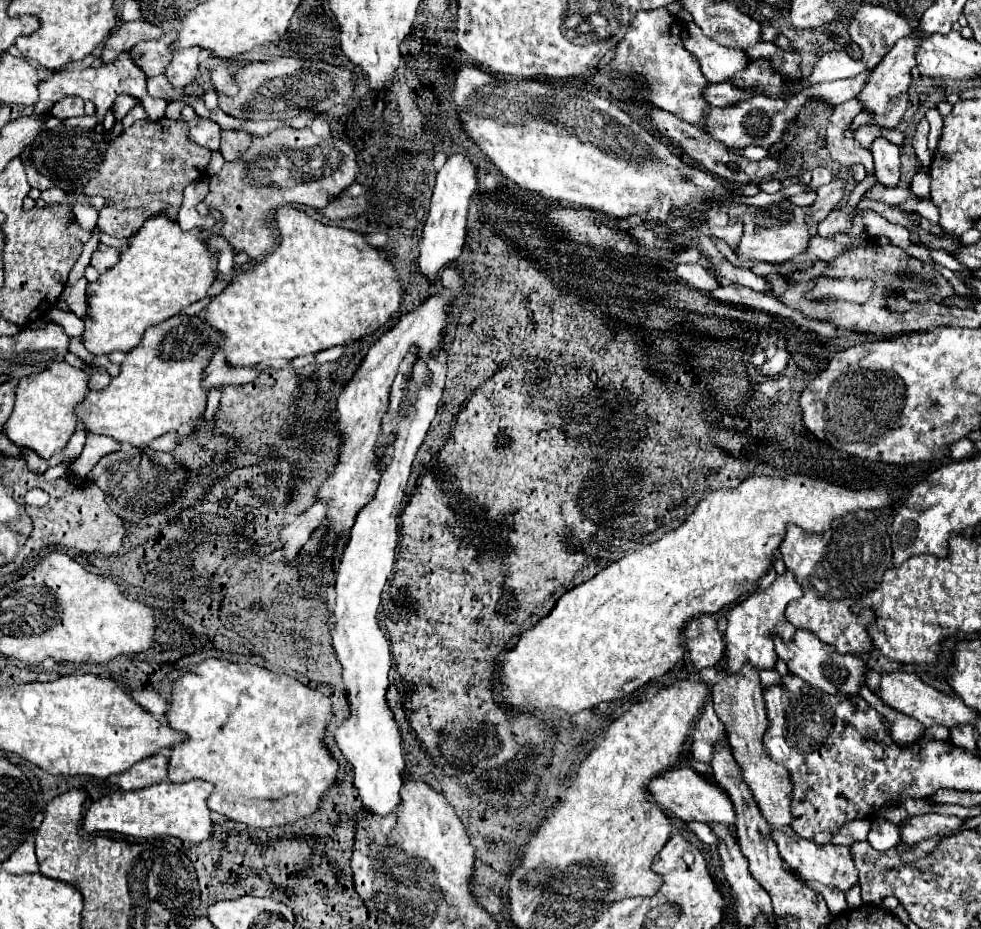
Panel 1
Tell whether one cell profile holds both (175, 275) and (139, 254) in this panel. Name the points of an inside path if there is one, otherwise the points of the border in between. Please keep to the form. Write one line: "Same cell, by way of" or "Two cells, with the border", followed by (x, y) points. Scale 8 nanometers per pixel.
Same cell, by way of (171, 268)

